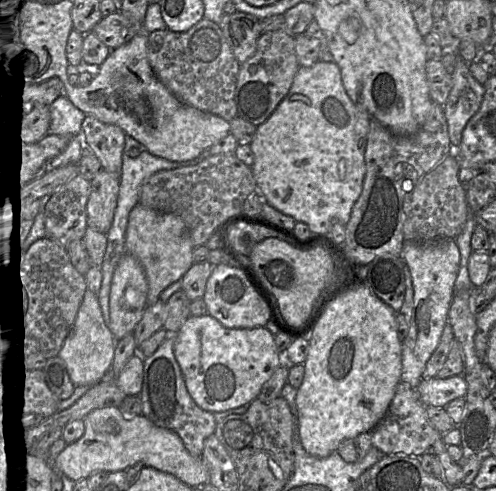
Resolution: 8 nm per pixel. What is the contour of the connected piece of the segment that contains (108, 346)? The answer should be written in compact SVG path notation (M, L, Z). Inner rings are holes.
M86 289L73 327L58 354L74 386L92 387L101 382L110 373L115 346L116 340L104 322L98 296Z

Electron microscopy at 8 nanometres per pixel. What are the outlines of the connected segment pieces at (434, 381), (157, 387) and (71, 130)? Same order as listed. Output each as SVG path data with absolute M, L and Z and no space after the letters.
M462 375L446 379L434 377L422 379L415 389L425 406L445 408L451 401L466 397L467 383Z
M167 331L166 339L157 350L151 356L144 358L143 384L139 395L142 415L156 426L177 433L187 451L194 457L200 457L204 441L214 434L216 422L213 413L201 409L187 391L180 366L174 355L176 334Z
M65 95L56 98L49 105L49 135L81 136L83 120L86 116Z

